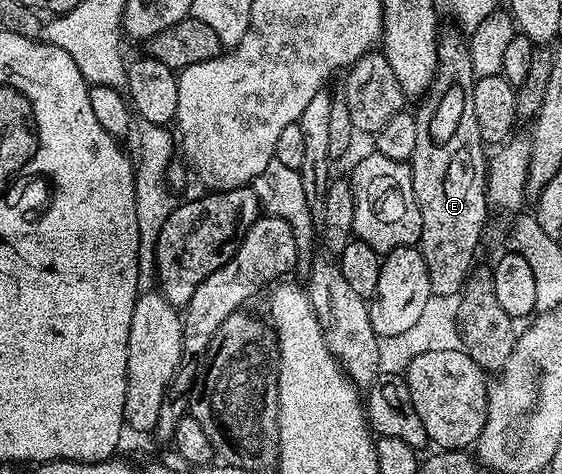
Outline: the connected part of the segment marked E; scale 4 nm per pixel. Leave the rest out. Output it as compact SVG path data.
M452 29L439 36L436 40L436 52L438 53L438 61L436 62L436 76L432 78L432 85L428 89L428 94L423 96L419 106L420 111L415 112L416 120L418 121L418 138L414 144L414 153L410 160L412 168L412 184L414 185L414 197L416 204L420 210L420 241L419 249L422 257L428 266L430 273L430 285L432 286L433 296L440 297L440 295L455 296L457 292L463 288L464 283L468 280L470 270L473 268L474 262L472 258L476 255L476 246L480 243L480 234L484 231L484 222L488 219L488 211L490 212L490 204L488 202L488 165L486 162L486 145L482 141L482 137L478 133L478 121L474 121L474 105L472 104L472 84L474 76L472 74L472 66L470 65L470 49L468 48L468 40L459 30Z

